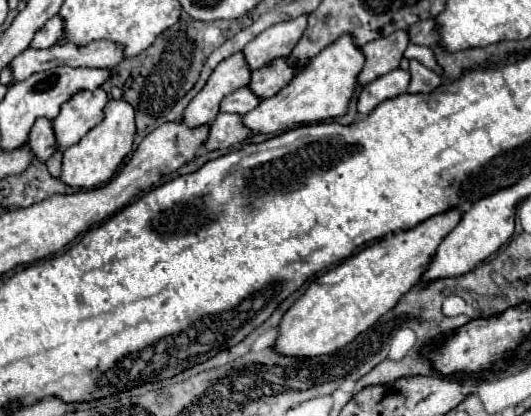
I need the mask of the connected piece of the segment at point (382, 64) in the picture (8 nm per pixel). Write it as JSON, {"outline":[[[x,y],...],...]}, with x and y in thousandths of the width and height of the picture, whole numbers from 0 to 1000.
{"outline":[[[765,70],[742,75],[731,89],[716,89],[716,94],[689,103],[682,113],[682,123],[689,132],[689,156],[685,156],[682,175],[674,180],[674,200],[693,204],[708,185],[719,185],[731,171],[746,166],[753,156],[753,142],[761,137],[761,123],[768,108],[772,108],[772,89],[768,89]]]}

